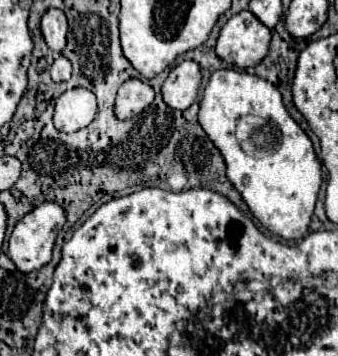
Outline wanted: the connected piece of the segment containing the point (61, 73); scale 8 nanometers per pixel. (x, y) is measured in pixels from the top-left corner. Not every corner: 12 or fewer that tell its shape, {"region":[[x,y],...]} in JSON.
{"region":[[58,56],[50,68],[54,82],[66,82],[72,64]]}

